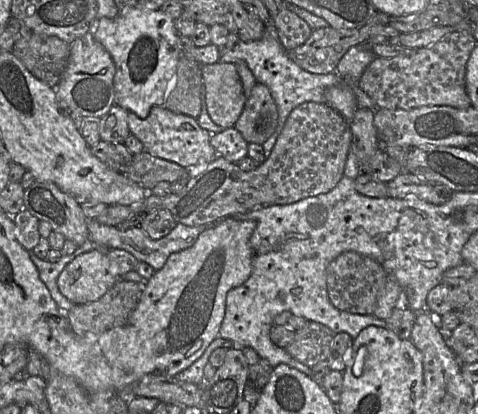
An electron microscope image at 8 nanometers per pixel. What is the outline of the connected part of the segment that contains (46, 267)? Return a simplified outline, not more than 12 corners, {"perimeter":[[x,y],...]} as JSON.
{"perimeter":[[64,255],[56,262],[30,257],[58,306],[68,311],[76,305],[61,294],[58,276],[75,255]]}

